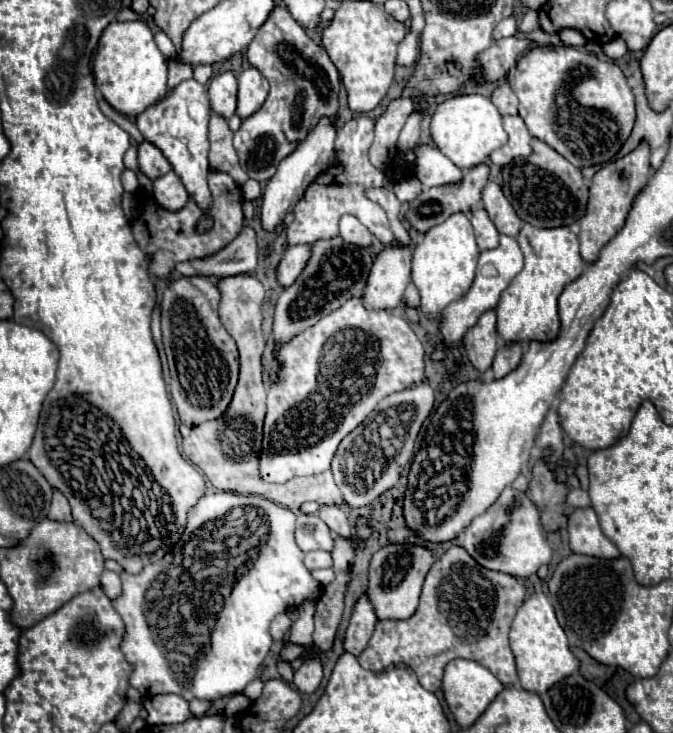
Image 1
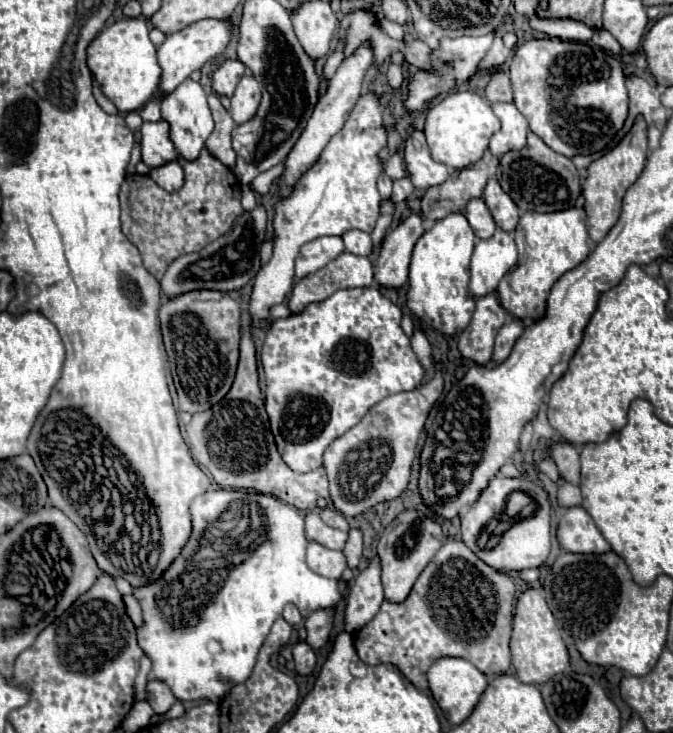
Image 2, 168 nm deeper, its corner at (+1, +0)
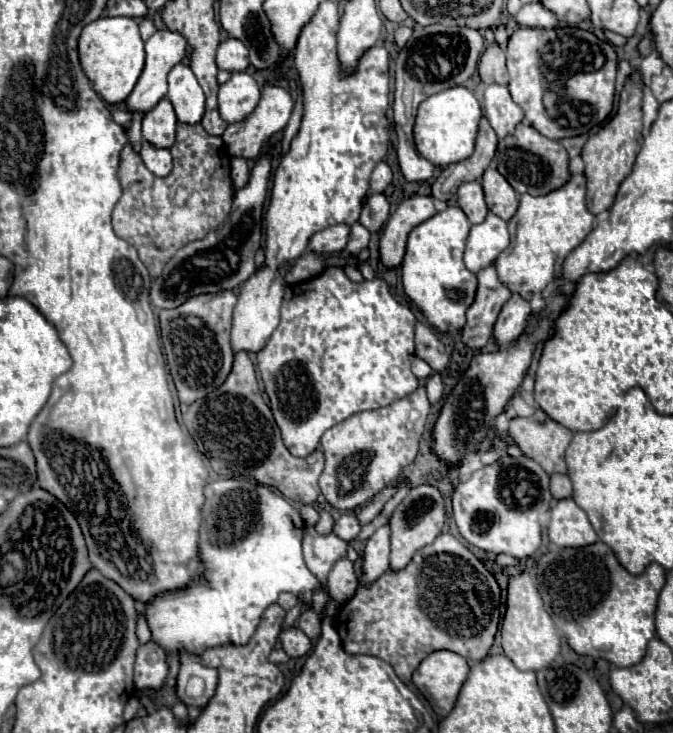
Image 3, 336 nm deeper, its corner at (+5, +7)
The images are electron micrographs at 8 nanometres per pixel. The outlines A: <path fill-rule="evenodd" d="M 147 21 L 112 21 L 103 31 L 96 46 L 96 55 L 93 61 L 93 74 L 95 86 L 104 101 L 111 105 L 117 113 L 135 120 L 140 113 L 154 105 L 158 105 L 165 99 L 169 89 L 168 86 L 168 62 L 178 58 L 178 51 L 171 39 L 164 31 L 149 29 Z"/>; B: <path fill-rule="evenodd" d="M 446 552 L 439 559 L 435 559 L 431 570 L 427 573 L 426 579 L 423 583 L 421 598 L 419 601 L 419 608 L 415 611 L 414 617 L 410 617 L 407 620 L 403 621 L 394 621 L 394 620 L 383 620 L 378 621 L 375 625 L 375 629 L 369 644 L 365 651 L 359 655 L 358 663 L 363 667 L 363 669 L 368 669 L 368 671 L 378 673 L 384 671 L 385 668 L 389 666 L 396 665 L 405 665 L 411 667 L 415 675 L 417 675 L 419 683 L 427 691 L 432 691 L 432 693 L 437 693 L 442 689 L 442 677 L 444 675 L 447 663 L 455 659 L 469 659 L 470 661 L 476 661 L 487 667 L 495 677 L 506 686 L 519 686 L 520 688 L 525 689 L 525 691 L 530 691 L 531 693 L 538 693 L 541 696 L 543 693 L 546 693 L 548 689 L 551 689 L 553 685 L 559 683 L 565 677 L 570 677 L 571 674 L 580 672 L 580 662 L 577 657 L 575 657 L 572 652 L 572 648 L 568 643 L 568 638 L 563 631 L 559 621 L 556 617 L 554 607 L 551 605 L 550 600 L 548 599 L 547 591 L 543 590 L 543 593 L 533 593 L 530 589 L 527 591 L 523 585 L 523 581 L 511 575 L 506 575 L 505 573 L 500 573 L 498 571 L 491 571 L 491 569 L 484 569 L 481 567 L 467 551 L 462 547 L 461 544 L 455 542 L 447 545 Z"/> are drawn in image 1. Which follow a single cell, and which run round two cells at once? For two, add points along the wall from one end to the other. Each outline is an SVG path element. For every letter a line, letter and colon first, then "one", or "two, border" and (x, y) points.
A: two, border (154, 31), (154, 43), (168, 61)
B: two, border (529, 592), (512, 618), (508, 634), (509, 646), (515, 662), (517, 684)

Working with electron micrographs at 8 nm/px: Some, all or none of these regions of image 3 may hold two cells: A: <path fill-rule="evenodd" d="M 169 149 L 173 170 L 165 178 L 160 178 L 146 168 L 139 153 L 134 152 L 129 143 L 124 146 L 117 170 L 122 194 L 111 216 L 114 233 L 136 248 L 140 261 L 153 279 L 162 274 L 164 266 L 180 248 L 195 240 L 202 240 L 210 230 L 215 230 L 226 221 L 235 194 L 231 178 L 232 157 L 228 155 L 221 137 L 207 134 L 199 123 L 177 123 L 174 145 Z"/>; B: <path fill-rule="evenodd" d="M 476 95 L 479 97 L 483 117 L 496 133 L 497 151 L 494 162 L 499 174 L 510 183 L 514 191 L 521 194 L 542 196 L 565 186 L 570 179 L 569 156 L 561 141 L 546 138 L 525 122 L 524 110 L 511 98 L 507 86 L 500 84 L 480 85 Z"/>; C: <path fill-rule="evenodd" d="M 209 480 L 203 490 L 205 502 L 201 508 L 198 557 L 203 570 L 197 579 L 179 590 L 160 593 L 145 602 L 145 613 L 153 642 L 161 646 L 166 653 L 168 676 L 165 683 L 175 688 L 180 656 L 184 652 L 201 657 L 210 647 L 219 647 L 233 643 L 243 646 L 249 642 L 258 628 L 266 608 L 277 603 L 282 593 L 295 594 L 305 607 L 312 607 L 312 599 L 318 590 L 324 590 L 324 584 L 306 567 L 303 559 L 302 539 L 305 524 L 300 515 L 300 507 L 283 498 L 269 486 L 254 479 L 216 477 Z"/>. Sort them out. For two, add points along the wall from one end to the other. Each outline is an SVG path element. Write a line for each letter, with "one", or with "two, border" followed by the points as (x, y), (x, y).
A: one
B: two, border (524, 120), (515, 127), (512, 133), (498, 140)
C: one

